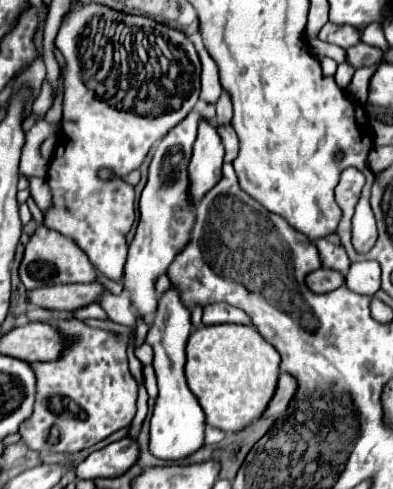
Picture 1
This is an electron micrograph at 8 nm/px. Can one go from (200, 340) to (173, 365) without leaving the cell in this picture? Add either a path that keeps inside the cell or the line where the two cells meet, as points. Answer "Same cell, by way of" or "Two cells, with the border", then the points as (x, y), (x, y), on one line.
Two cells, with the border (194, 328), (186, 346), (184, 374), (186, 375), (189, 389), (191, 389), (192, 394), (194, 394), (199, 405), (203, 408), (206, 426)

